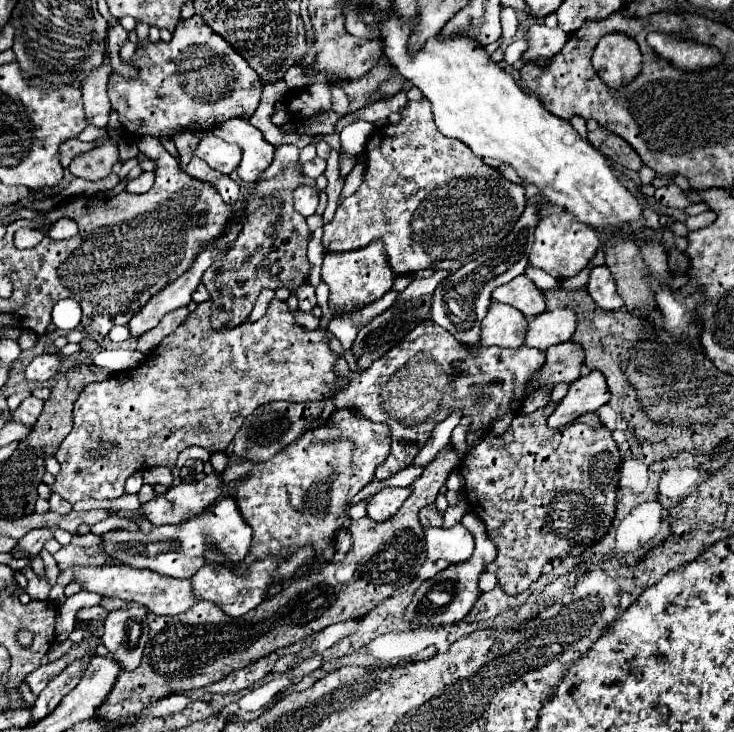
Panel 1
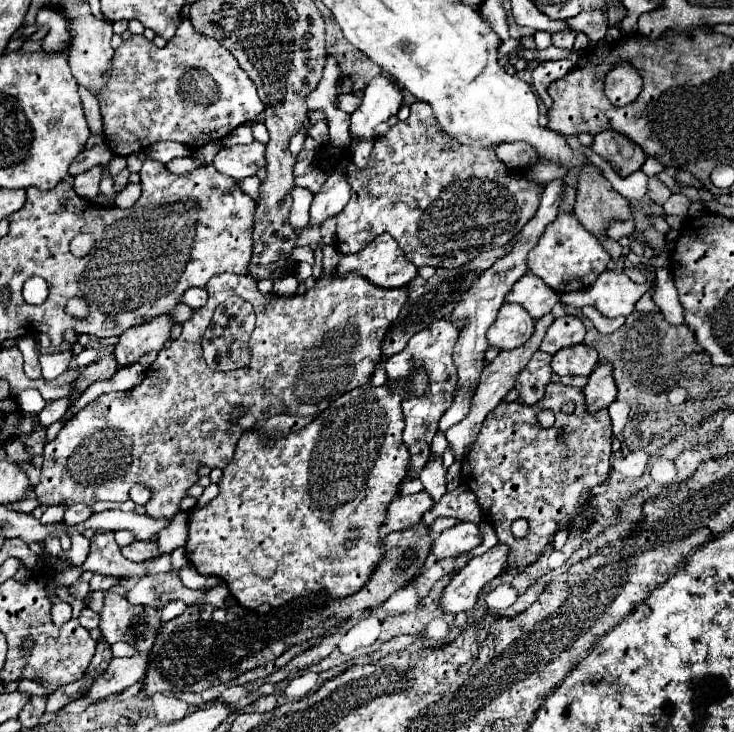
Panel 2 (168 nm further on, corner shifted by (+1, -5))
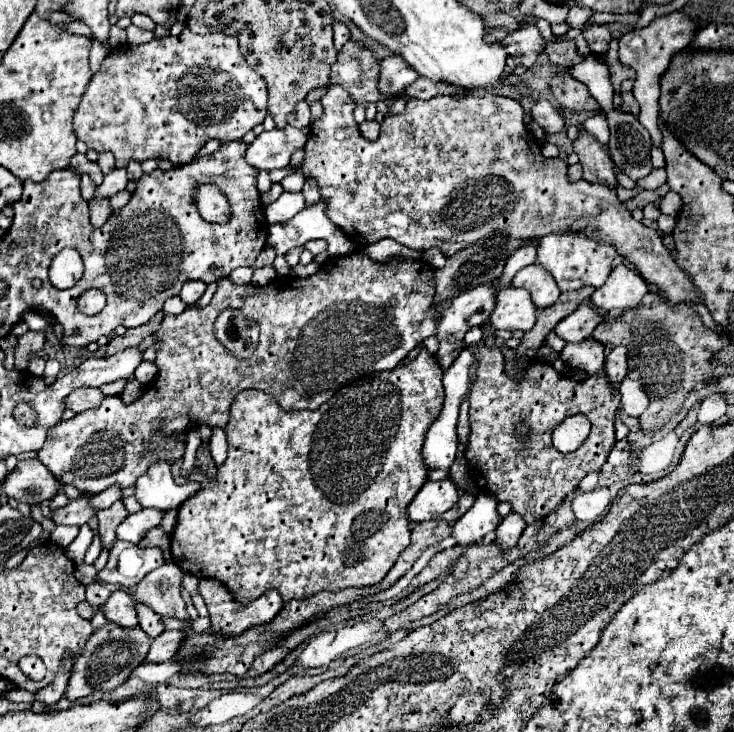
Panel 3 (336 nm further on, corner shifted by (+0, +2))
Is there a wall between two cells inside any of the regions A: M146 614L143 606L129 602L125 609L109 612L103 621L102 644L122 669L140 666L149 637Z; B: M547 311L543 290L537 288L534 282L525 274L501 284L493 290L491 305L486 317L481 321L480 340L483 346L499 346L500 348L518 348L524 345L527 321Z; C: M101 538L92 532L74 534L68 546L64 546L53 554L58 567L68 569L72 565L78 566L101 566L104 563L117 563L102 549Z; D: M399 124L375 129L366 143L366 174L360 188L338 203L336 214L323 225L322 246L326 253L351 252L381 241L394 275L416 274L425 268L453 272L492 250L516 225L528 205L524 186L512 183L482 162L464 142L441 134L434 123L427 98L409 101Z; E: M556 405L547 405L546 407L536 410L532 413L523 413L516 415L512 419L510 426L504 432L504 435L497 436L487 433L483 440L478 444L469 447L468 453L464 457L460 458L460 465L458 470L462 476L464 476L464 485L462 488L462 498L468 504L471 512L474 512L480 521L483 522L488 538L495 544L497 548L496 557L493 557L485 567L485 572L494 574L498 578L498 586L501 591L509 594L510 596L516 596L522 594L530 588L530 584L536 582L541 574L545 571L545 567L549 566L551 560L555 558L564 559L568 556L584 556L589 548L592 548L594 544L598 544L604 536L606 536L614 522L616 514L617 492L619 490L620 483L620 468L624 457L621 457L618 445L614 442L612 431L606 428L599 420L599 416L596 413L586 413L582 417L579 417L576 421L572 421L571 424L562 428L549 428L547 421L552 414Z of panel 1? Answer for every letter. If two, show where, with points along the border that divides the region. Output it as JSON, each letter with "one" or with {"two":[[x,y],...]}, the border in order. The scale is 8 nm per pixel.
{"A":"one","B":{"two":[[491,303],[500,302],[512,305],[523,315],[526,321]]},"C":"one","D":"one","E":"one"}

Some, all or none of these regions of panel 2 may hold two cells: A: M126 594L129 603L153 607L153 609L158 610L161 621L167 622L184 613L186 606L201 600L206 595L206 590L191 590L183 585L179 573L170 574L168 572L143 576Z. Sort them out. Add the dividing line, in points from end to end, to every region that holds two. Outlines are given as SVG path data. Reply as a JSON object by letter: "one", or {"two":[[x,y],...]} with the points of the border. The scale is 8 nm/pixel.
{"A":{"two":[[186,605],[177,599],[171,600],[157,609]]}}

